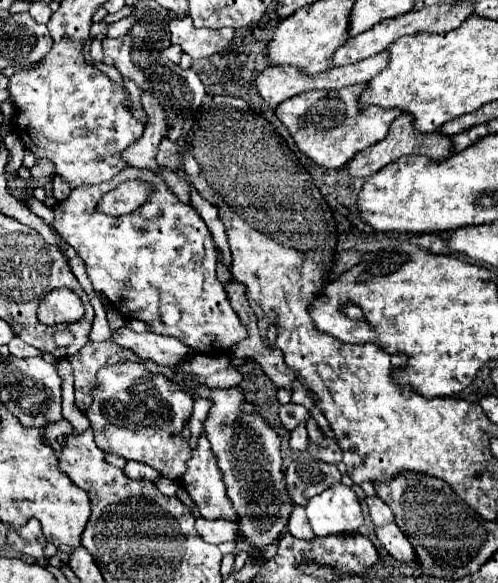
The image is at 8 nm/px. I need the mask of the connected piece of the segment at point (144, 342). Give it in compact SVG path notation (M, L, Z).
M127 325L113 331L111 341L131 349L141 359L151 359L169 367L177 367L177 363L187 359L187 355L191 353L191 349L185 343L179 343L179 339L157 333L135 333Z

